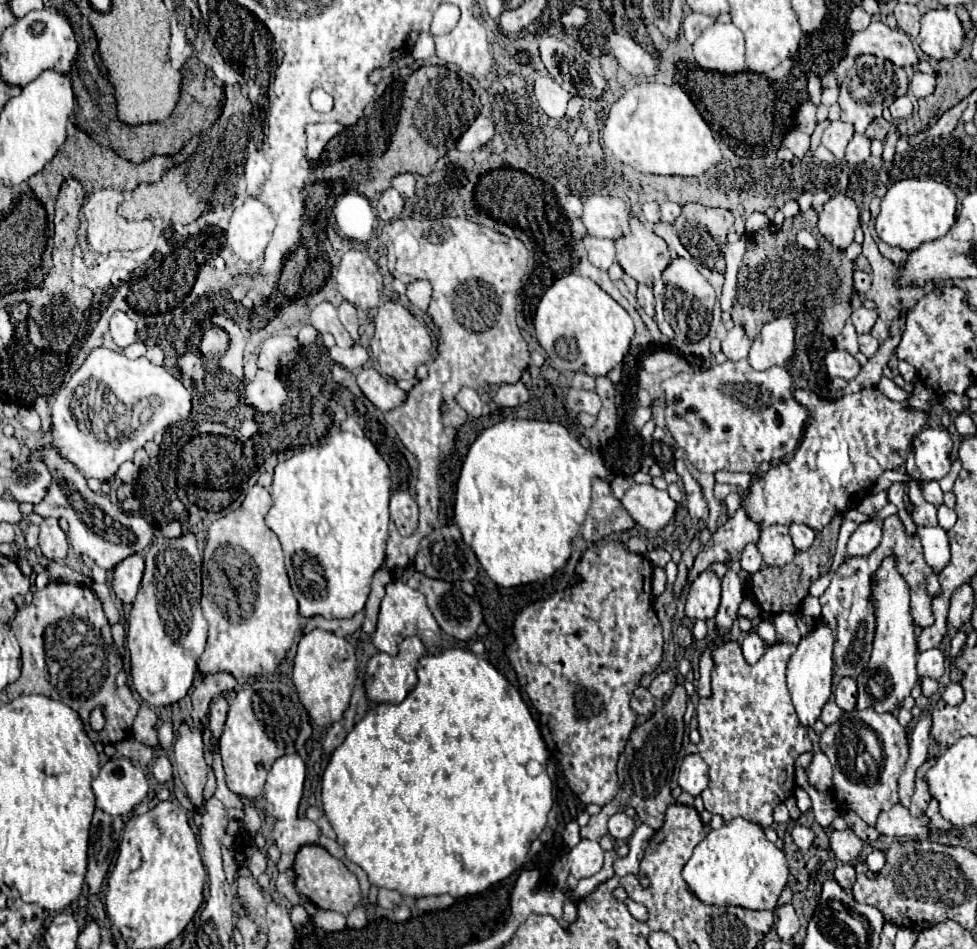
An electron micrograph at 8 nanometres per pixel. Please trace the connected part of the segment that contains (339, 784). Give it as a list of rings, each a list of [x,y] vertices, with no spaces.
[[[451,648],[443,654],[437,656],[423,656],[417,664],[417,674],[419,682],[417,686],[407,694],[407,698],[401,704],[377,704],[373,706],[361,722],[355,724],[355,728],[347,734],[345,742],[335,748],[331,754],[323,780],[321,780],[321,802],[327,820],[331,822],[337,842],[345,848],[347,860],[355,862],[361,866],[369,882],[379,886],[379,888],[389,888],[397,890],[401,896],[441,896],[441,894],[451,894],[453,898],[469,896],[487,890],[491,884],[505,880],[511,876],[517,868],[523,866],[529,846],[533,840],[539,838],[541,830],[547,824],[547,814],[553,804],[551,796],[551,778],[543,770],[537,776],[527,774],[527,762],[537,760],[541,766],[547,764],[549,752],[547,746],[541,738],[541,732],[535,724],[535,720],[529,714],[529,708],[525,706],[519,690],[511,686],[487,660],[475,656],[471,650],[461,650],[461,648]]]

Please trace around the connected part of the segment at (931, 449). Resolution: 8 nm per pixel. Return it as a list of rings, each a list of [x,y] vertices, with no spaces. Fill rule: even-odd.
[[[923,428],[911,446],[907,474],[915,480],[941,480],[951,468],[951,438],[943,428]]]

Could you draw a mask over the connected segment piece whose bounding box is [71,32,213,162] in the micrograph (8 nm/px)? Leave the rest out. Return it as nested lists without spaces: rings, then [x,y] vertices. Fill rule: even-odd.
[[[81,32],[79,38],[79,54],[73,62],[71,68],[71,80],[75,88],[75,100],[77,100],[77,114],[75,114],[75,124],[87,132],[97,144],[115,150],[119,156],[131,162],[143,162],[151,158],[155,152],[163,156],[173,156],[179,152],[191,138],[193,134],[203,132],[207,126],[213,124],[213,116],[205,116],[205,108],[199,108],[195,100],[187,92],[181,94],[181,100],[177,102],[175,110],[171,116],[161,124],[161,122],[149,122],[141,126],[129,126],[119,122],[115,114],[115,96],[113,96],[113,86],[109,80],[105,80],[93,60],[93,44],[87,40]]]

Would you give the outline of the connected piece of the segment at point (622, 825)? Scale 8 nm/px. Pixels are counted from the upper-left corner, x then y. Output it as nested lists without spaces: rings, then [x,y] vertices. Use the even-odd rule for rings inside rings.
[[[625,812],[613,814],[613,816],[609,818],[609,834],[611,834],[615,840],[627,840],[633,830],[635,830],[635,820],[629,818]]]

